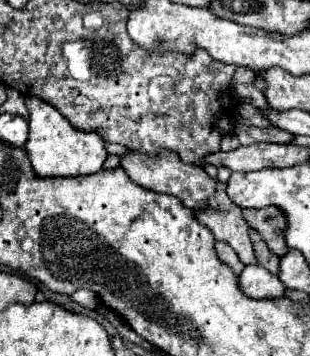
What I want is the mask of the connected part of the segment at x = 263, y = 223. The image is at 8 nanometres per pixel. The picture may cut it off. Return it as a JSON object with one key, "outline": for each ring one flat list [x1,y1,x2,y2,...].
{"outline":[[274,205,262,207,262,209,242,209,242,215,244,215,244,221,262,235,270,251,274,251,280,257,290,251,284,241,286,215,280,209,276,209]]}

